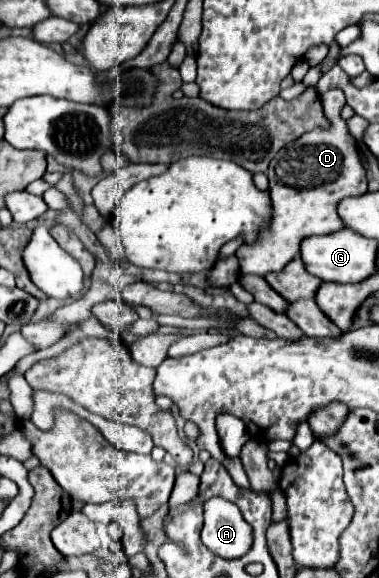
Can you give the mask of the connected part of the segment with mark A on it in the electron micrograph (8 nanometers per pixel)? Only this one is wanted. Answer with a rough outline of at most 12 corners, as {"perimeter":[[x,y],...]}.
{"perimeter":[[231,501],[205,505],[201,541],[223,559],[253,545],[253,529]]}

